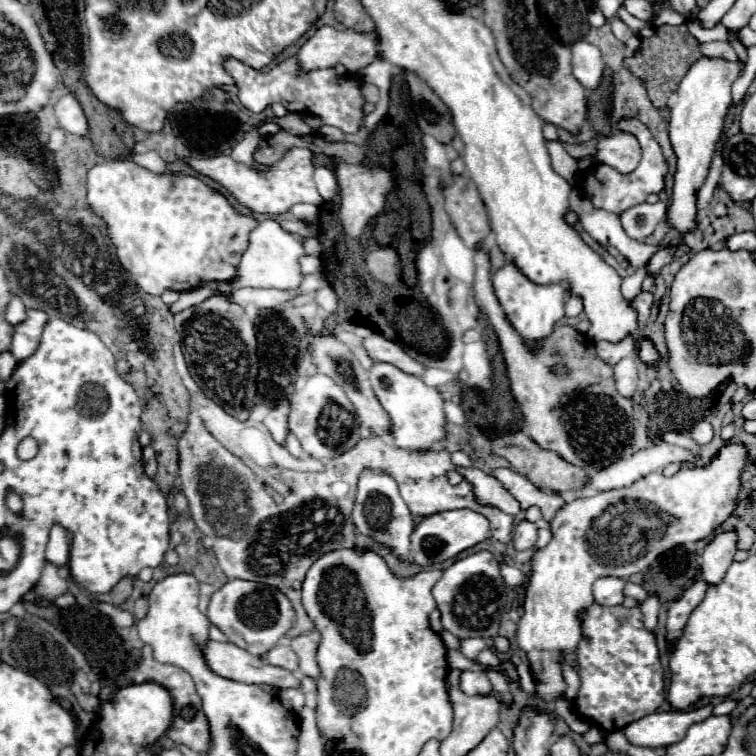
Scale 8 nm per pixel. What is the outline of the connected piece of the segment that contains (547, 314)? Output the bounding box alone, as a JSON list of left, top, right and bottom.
[492,264,564,354]

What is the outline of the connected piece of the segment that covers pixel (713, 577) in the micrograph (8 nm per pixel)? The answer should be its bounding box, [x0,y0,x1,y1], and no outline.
[700,534,736,586]

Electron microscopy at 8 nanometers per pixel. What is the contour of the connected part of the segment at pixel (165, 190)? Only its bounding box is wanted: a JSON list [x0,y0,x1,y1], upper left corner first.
[88,160,256,296]

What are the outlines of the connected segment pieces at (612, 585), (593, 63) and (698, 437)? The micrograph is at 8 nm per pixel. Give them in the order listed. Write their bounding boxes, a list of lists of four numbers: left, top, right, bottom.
[[594,578,624,606],[572,42,604,90],[690,420,712,446]]

